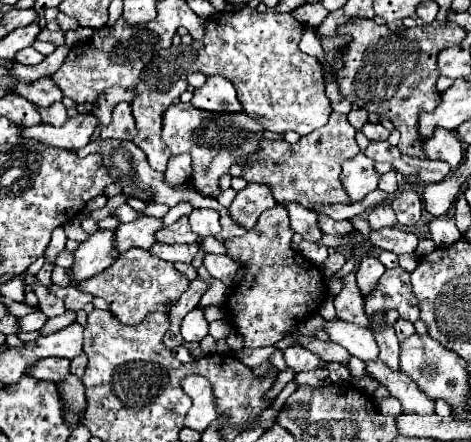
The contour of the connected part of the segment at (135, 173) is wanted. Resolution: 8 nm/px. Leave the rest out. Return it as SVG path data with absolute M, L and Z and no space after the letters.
M98 138L98 140L90 142L88 146L80 148L78 156L88 156L90 152L100 152L102 154L104 166L108 168L108 172L114 178L114 182L122 186L124 196L128 196L128 198L140 198L144 202L154 200L154 202L160 202L160 204L166 204L166 206L176 206L178 202L184 200L184 202L190 202L194 208L214 208L214 210L220 212L220 222L222 222L222 232L218 236L214 236L214 238L218 242L222 242L222 244L226 240L230 240L230 238L246 234L246 230L242 226L238 226L236 222L232 222L228 218L228 210L224 206L220 206L212 196L202 196L202 194L194 192L190 186L186 186L186 184L180 184L180 186L174 186L174 188L168 186L164 182L164 174L162 172L150 170L150 164L146 162L146 154L134 142L130 142L130 140L102 140L102 138Z

